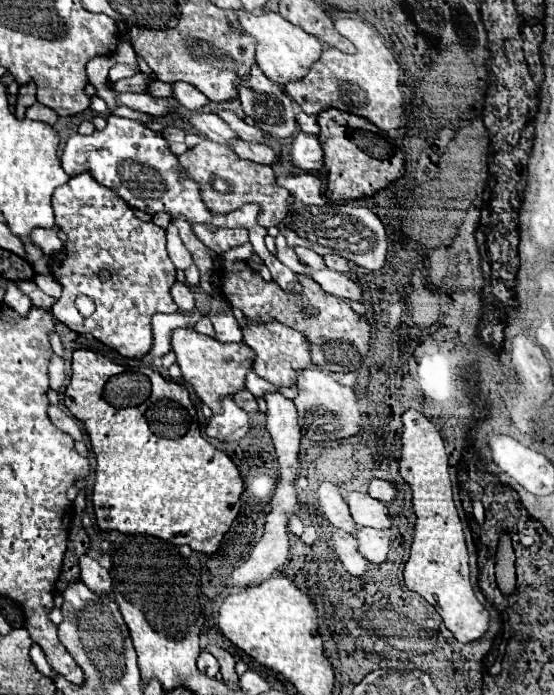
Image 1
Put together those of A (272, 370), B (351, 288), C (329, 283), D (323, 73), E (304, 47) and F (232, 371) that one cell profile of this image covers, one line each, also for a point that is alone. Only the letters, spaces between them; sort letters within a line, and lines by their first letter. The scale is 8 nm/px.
A
B C
D
E
F

